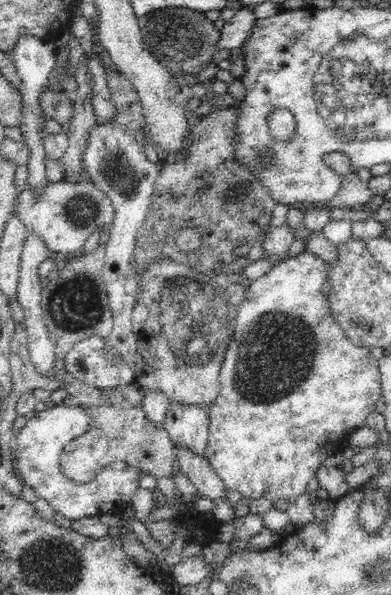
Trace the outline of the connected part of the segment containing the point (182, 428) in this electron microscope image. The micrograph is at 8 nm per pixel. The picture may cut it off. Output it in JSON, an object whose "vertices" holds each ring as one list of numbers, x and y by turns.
{"vertices":[[173,402,164,417,164,427,176,449,189,448,205,457,208,438,208,411,201,406,181,406]]}

